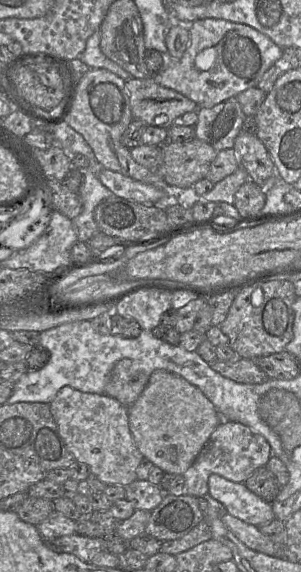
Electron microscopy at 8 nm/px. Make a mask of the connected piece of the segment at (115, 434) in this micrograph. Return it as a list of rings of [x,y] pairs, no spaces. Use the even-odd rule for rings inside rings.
[[[70,386],[62,387],[49,405],[67,449],[77,462],[84,463],[89,467],[91,476],[96,477],[107,486],[126,487],[137,479],[136,471],[144,456],[136,447],[130,432],[128,407],[106,394],[81,392]]]

